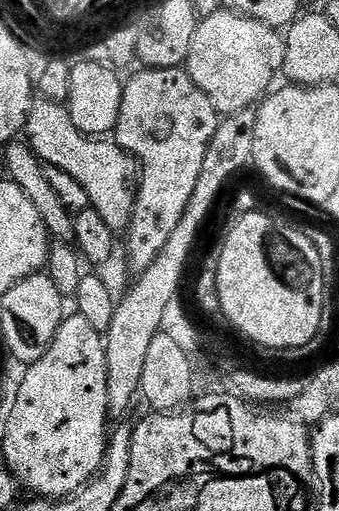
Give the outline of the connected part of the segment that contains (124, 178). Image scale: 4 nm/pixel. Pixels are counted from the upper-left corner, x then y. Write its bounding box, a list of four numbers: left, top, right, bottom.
[24,97,139,232]

